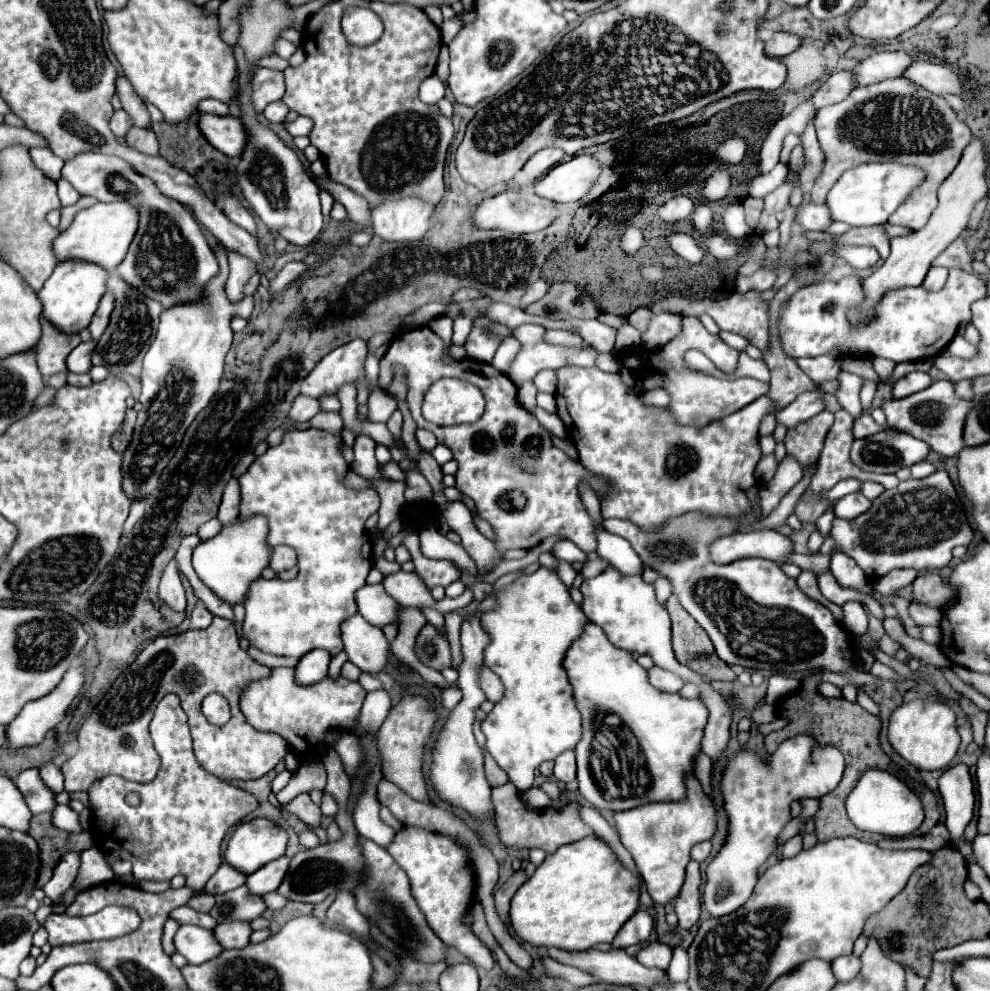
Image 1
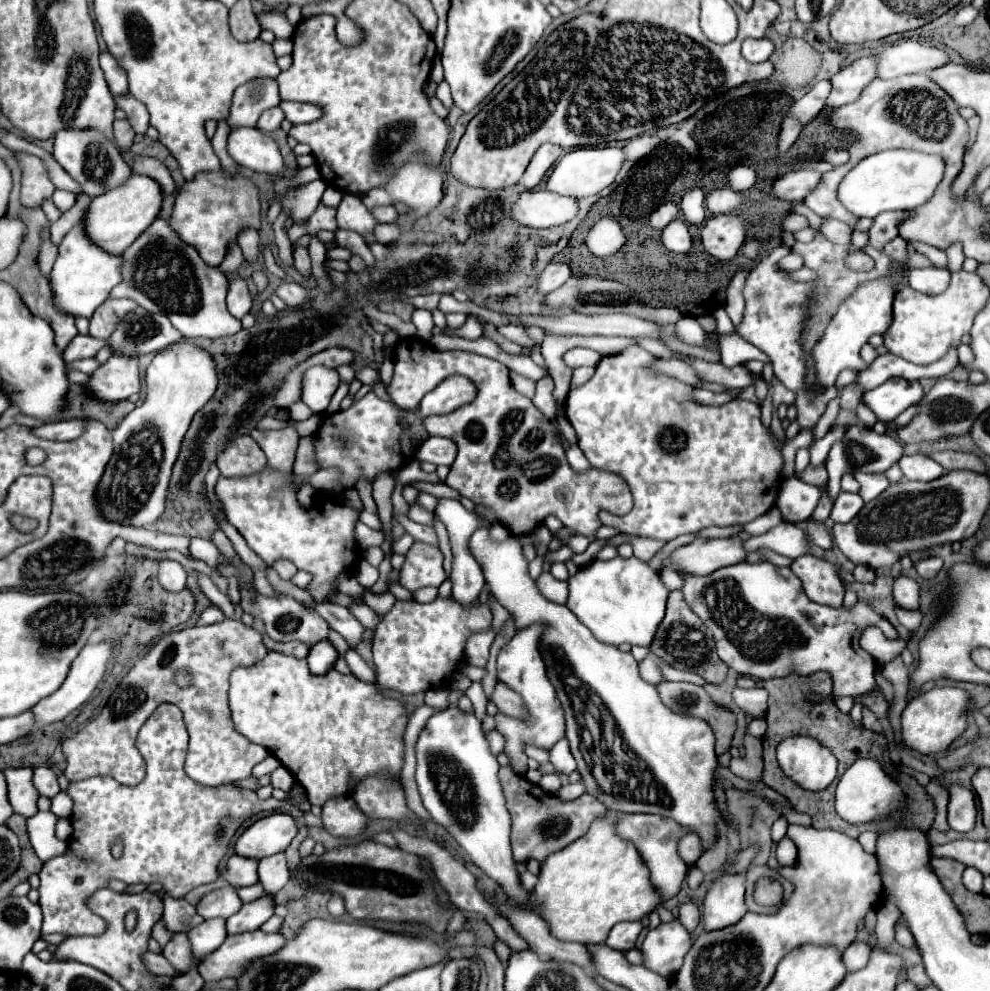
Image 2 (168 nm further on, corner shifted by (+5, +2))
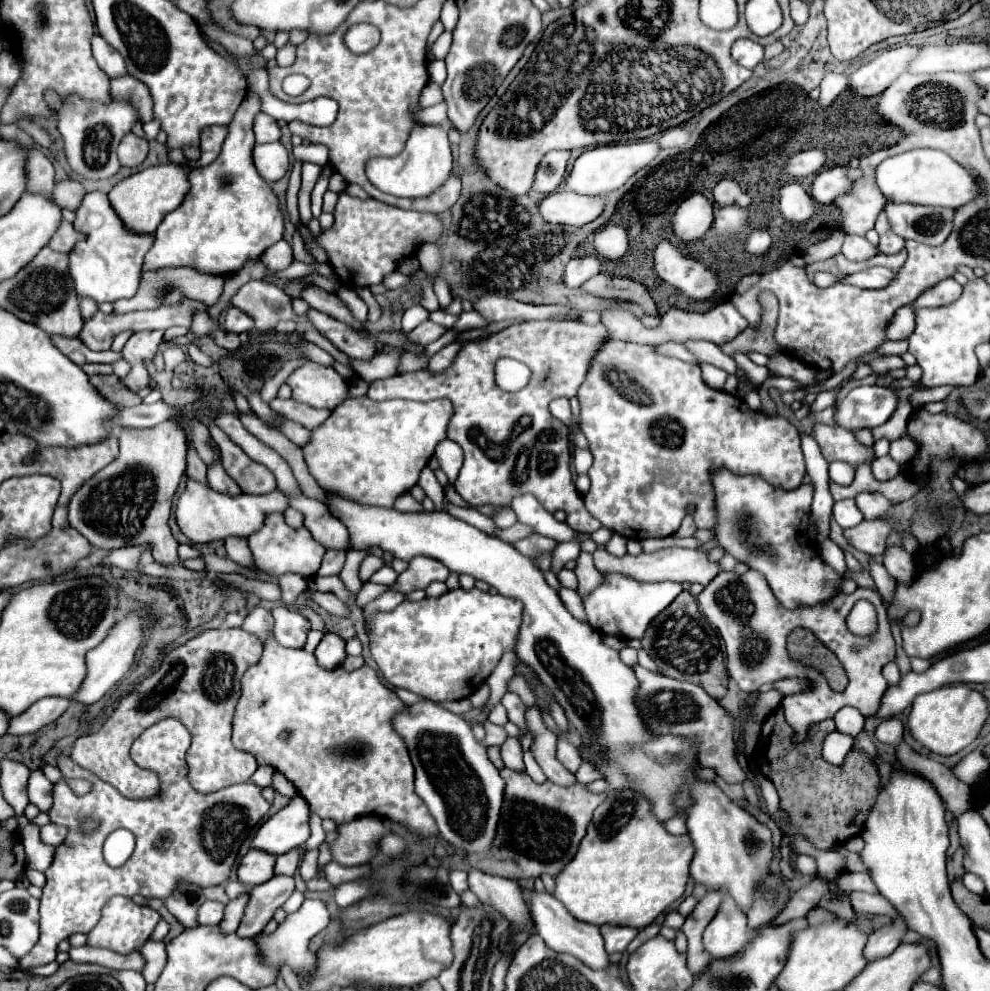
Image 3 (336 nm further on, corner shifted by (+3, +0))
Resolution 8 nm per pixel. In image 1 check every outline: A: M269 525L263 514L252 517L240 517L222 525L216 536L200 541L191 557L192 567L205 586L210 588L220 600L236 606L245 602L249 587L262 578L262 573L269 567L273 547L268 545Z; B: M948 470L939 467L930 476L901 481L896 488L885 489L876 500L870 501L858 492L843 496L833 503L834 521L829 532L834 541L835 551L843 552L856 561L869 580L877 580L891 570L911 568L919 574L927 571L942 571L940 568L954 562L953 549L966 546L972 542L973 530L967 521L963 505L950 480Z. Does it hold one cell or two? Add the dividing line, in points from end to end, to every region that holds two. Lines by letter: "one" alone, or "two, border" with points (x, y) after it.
A: one
B: two, border (873, 501), (868, 509), (852, 519), (835, 517)

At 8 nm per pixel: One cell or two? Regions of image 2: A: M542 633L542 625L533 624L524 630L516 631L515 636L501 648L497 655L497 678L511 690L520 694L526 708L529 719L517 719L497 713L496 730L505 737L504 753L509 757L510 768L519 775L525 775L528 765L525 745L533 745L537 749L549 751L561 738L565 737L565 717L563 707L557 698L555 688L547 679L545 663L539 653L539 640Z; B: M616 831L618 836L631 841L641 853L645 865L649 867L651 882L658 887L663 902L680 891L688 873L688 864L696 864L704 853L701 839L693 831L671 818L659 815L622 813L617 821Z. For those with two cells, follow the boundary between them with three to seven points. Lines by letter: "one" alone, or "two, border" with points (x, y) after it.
A: one
B: two, border (690, 832), (687, 832), (677, 843), (678, 855), (687, 864)

